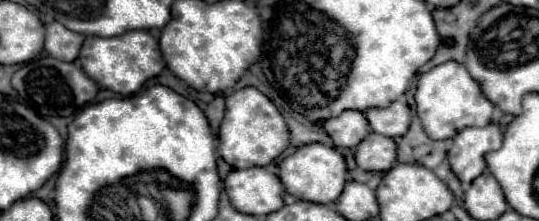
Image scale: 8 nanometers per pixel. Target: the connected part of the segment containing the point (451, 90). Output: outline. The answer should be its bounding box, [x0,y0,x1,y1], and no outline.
[417,62,493,140]

